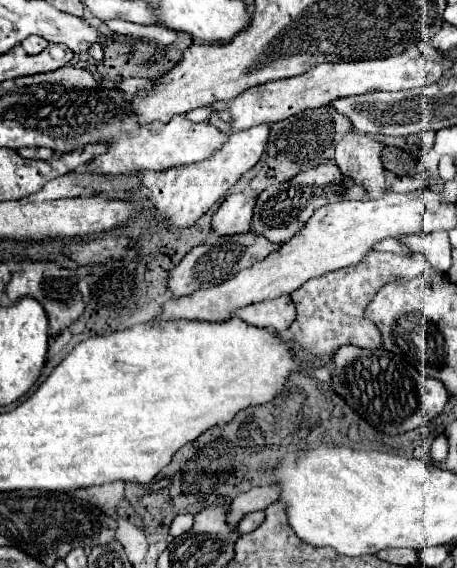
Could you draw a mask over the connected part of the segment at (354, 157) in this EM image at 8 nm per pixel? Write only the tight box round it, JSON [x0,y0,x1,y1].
[335,131,385,199]

